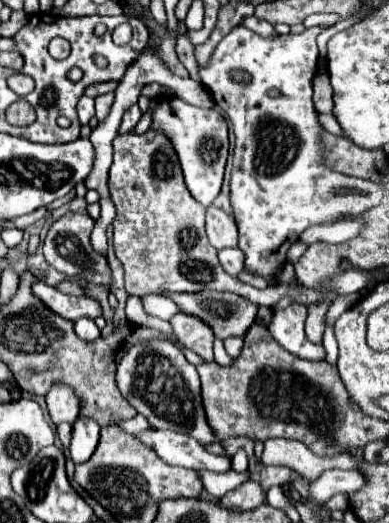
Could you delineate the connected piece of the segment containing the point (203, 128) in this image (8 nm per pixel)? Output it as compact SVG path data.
M162 96L156 100L156 106L152 110L152 128L160 130L174 146L186 188L190 190L192 198L198 200L202 206L210 206L220 192L228 156L228 130L224 116L214 108L198 108L178 98Z

